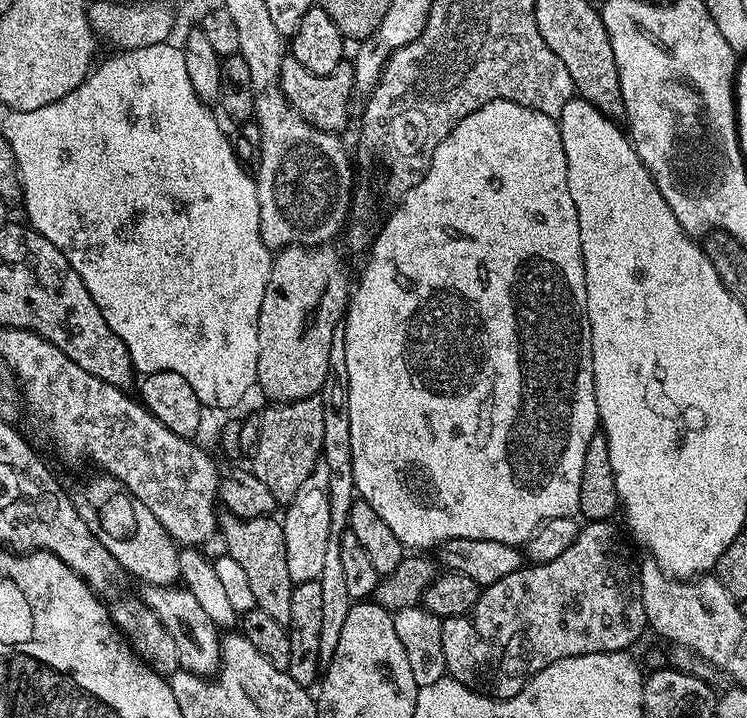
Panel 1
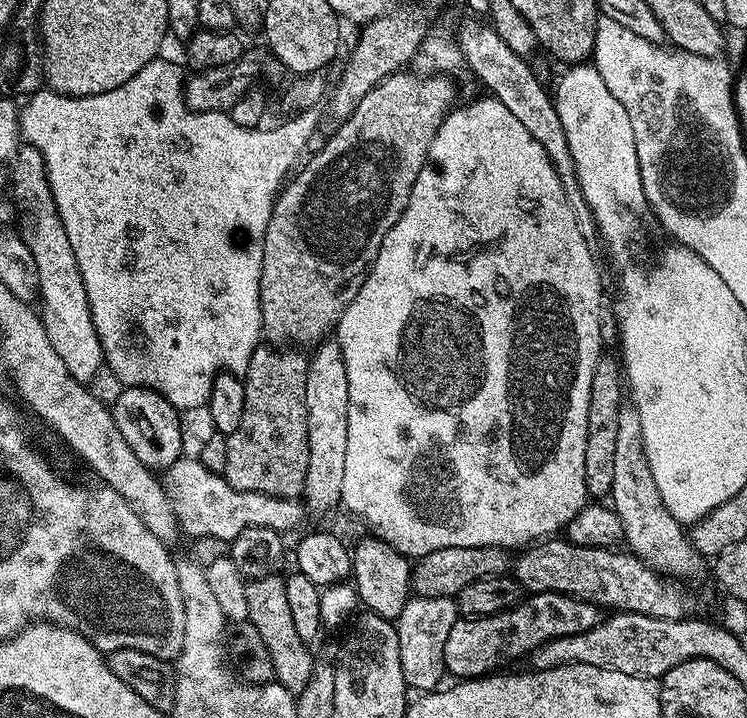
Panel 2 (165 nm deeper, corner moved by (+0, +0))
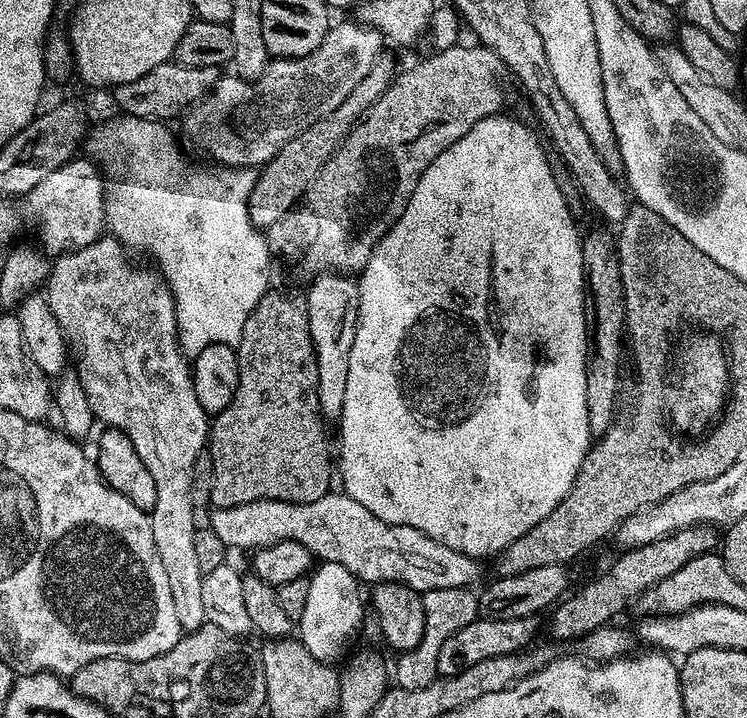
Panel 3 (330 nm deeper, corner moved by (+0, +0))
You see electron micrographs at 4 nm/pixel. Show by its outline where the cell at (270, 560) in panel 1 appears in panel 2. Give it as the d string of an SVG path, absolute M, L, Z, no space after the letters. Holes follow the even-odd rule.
M267 574L259 578L249 579L246 583L246 610L248 611L248 620L262 634L262 642L266 642L266 650L270 650L270 662L274 662L275 683L281 684L289 692L295 694L310 682L312 665L314 657L310 649L309 641L302 639L296 627L294 627L294 618L290 615L290 606L286 599L285 577L283 575Z

